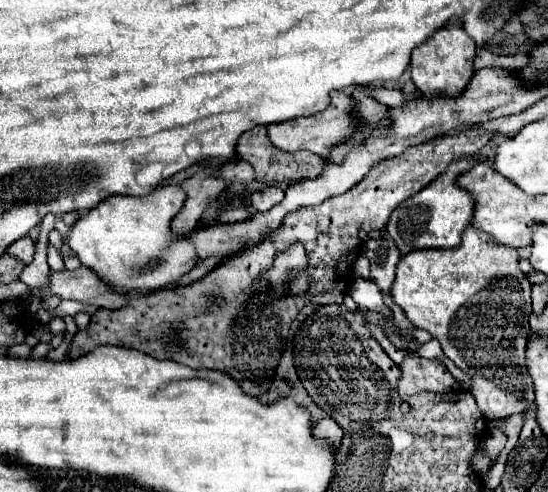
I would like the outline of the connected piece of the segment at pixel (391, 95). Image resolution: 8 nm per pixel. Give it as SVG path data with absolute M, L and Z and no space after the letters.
M373 89L371 95L379 101L379 103L385 103L387 107L403 107L407 103L405 95L397 89Z

